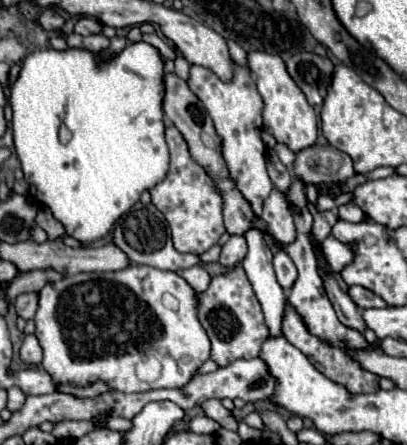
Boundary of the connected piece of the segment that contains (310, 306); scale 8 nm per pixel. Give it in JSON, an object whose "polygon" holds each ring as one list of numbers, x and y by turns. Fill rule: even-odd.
{"polygon":[[294,178,292,184,290,184,290,210,292,210,292,218,294,218,294,224,296,224,296,240,290,242,284,250,288,252,288,256,294,260,296,268,298,268,298,280,294,282,292,290,290,290,290,298,288,302,296,308,296,312,302,316,306,328,330,342,332,346,338,346,338,348,366,348,368,342,364,340,364,336,352,328,346,328,344,324,340,324,340,320,336,318,336,312,330,304,330,298,326,296,326,290,322,288,322,278,318,276,318,262,316,262,316,256,314,256,314,248,312,248,312,242,310,242,310,232,312,232,312,214,308,210,308,200,306,200,306,194,304,194,304,184,302,180],[294,208,298,208,298,216,294,216]]}

